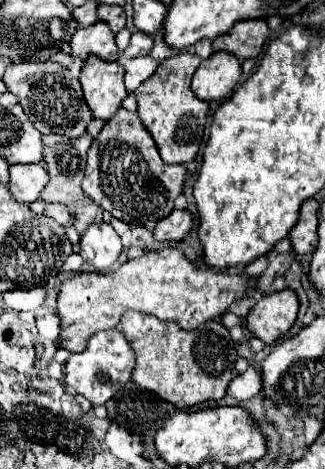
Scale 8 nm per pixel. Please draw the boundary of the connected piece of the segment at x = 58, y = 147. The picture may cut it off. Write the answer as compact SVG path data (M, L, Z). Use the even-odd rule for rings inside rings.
M89 133L81 135L79 139L67 139L63 135L43 135L43 165L47 165L51 183L49 183L49 187L45 187L41 199L67 205L71 215L75 217L75 229L79 233L85 233L89 225L103 221L103 209L93 199L87 199L87 195L83 195L83 191L81 191L85 157L87 157L91 143L93 143L93 137Z

